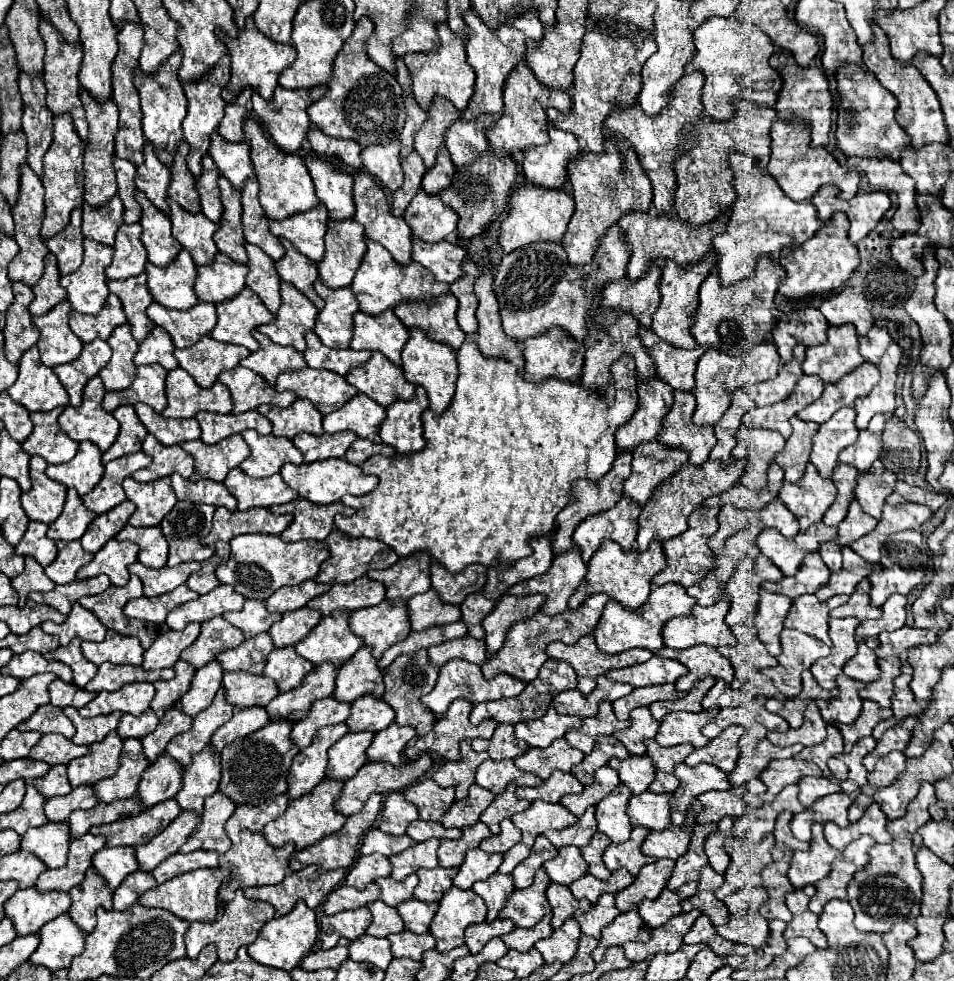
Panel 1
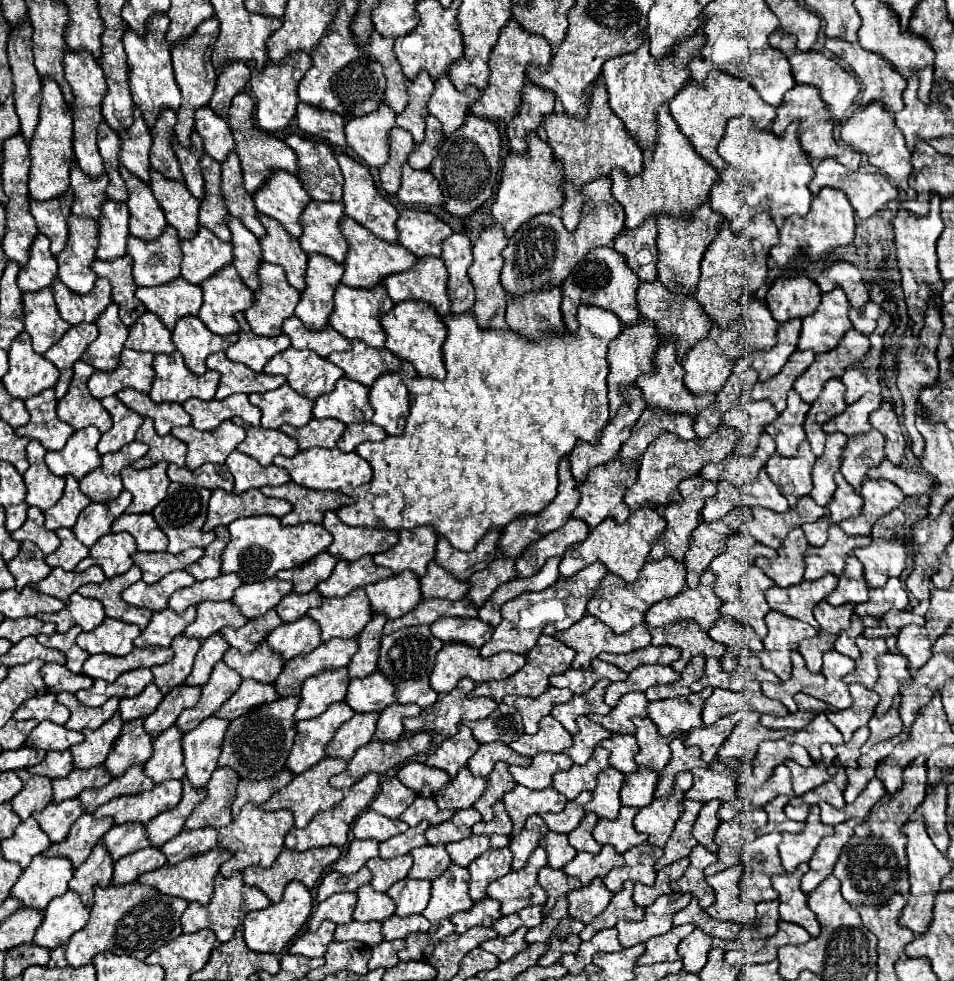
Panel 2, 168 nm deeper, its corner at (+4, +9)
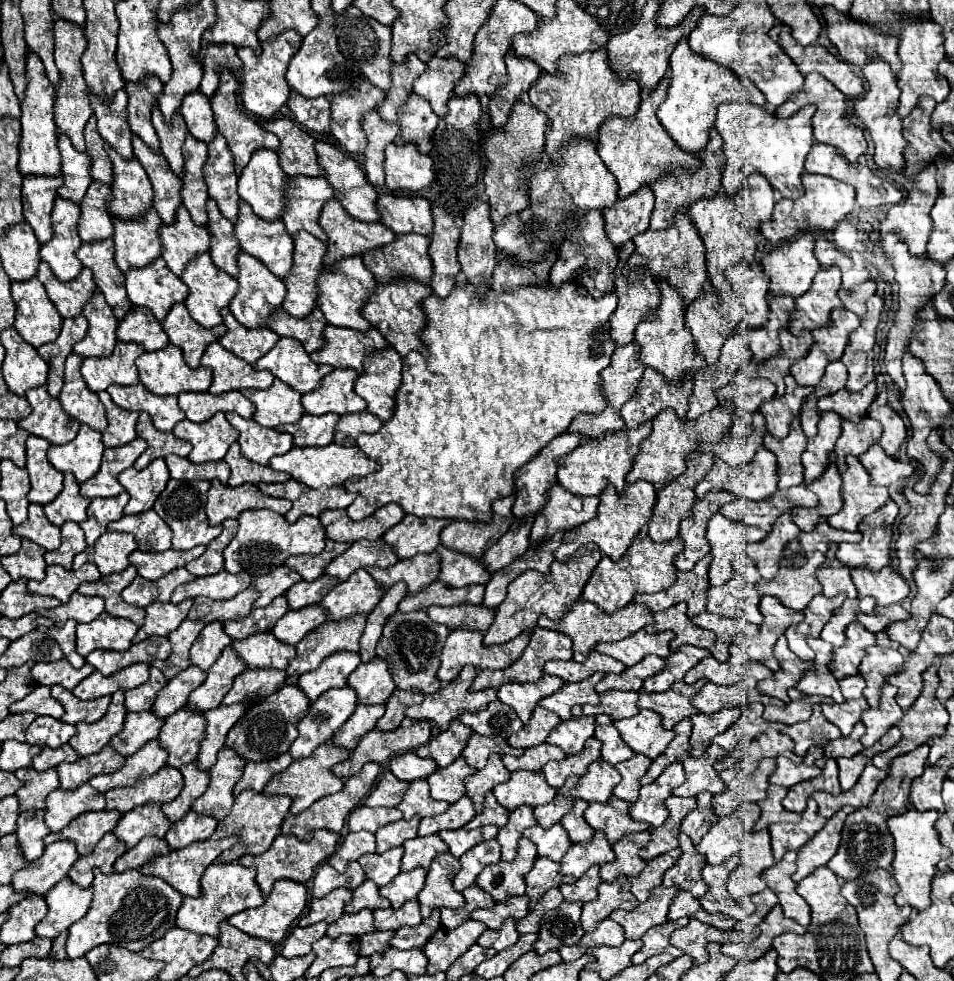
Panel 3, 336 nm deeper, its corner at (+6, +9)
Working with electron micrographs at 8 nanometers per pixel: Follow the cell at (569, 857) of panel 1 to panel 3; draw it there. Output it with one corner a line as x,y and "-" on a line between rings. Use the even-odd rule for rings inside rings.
535,825
531,829
525,829
523,835
537,845
539,857
549,857
551,861
561,861
563,855
573,845
561,825
553,825
551,829
543,829
543,827

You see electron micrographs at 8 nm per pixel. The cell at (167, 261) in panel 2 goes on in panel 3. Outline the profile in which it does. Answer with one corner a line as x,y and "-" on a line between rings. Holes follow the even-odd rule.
149,209
141,221
119,221
115,219
115,259
123,273
137,267
149,267
161,257
161,217
155,209

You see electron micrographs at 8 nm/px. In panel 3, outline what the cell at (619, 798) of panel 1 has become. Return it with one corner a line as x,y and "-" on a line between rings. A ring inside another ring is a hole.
603,759
589,765
589,771
581,777
579,785
571,793
575,799
583,799
587,803
609,801
615,785
619,785
619,781
621,781
621,775
613,765
609,765
605,761
601,763
601,761

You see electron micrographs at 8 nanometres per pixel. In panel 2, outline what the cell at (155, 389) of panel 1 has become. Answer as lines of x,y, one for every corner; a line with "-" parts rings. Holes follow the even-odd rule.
123,349
119,365
111,371
95,371
87,381
93,397
103,399
115,395
125,387
149,393
153,383
153,353
141,353
133,349

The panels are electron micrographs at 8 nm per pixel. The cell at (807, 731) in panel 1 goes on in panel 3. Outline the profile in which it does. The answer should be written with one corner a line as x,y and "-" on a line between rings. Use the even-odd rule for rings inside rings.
791,689
789,697
791,697
791,703
785,705
783,709
779,709
775,705
767,705
763,719
773,721
773,723
785,723
785,725
799,723
799,721
805,721
811,717
813,703
829,703
831,701
827,697
805,697
797,689

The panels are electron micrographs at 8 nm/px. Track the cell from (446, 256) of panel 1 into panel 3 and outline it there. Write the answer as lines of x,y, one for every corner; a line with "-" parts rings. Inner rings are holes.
381,191
377,209
381,213
381,223
387,225
395,235
419,233
431,237
433,213
431,203
425,197
403,197

